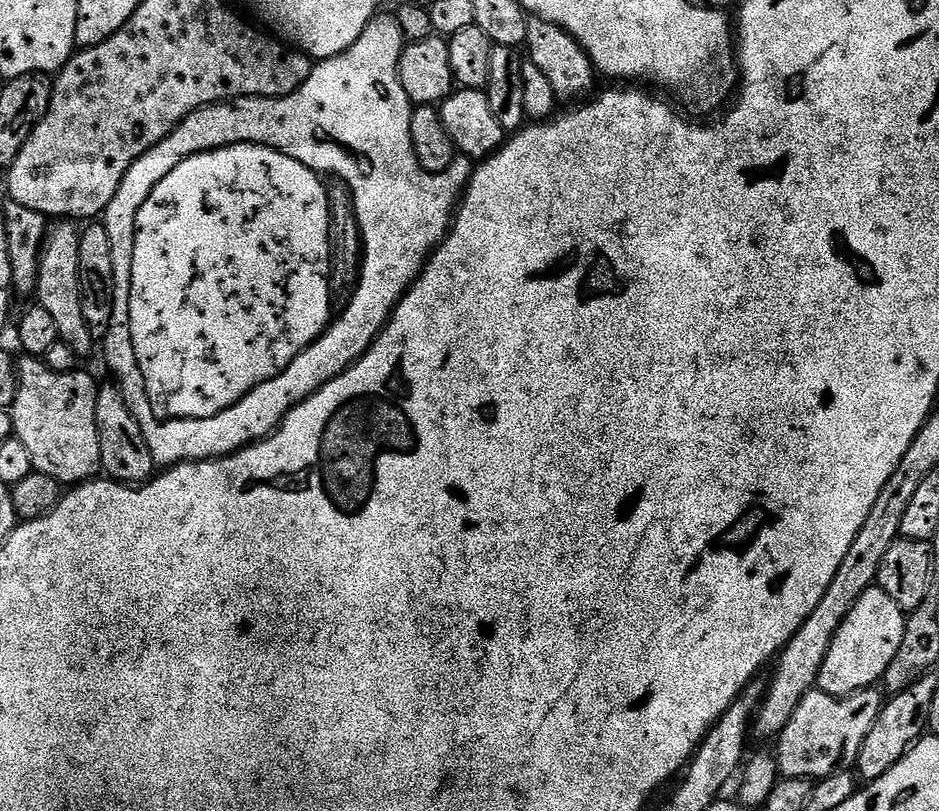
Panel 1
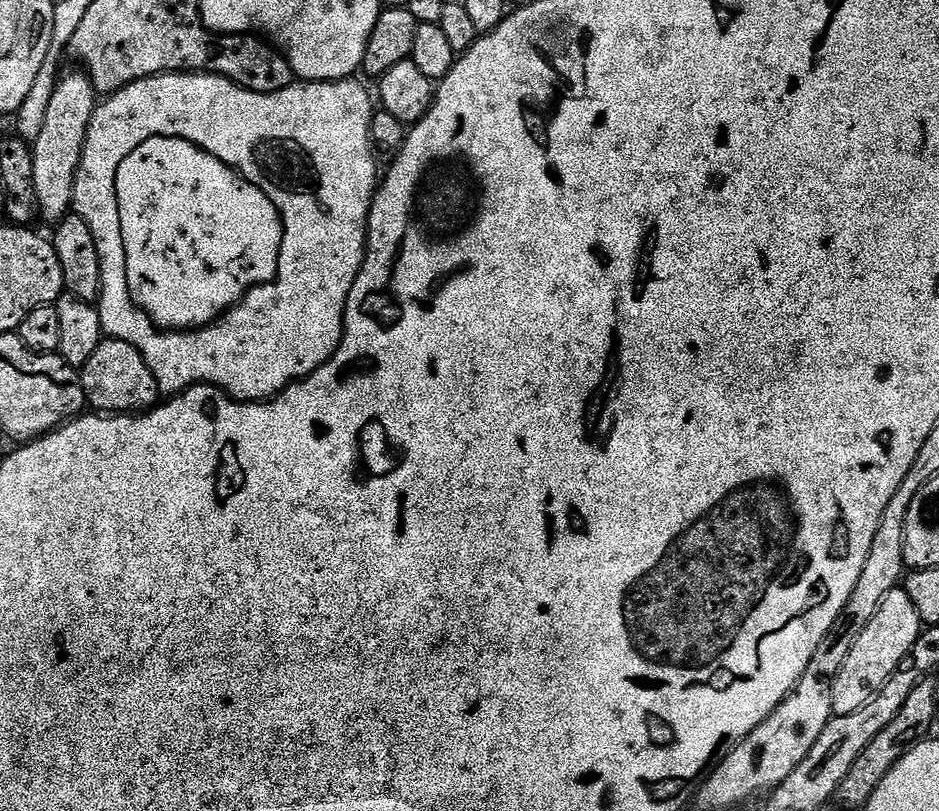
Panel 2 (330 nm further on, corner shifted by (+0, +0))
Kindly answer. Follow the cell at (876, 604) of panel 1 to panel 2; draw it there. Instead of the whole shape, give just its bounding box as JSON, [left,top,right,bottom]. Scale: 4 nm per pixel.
[832,586,921,716]

